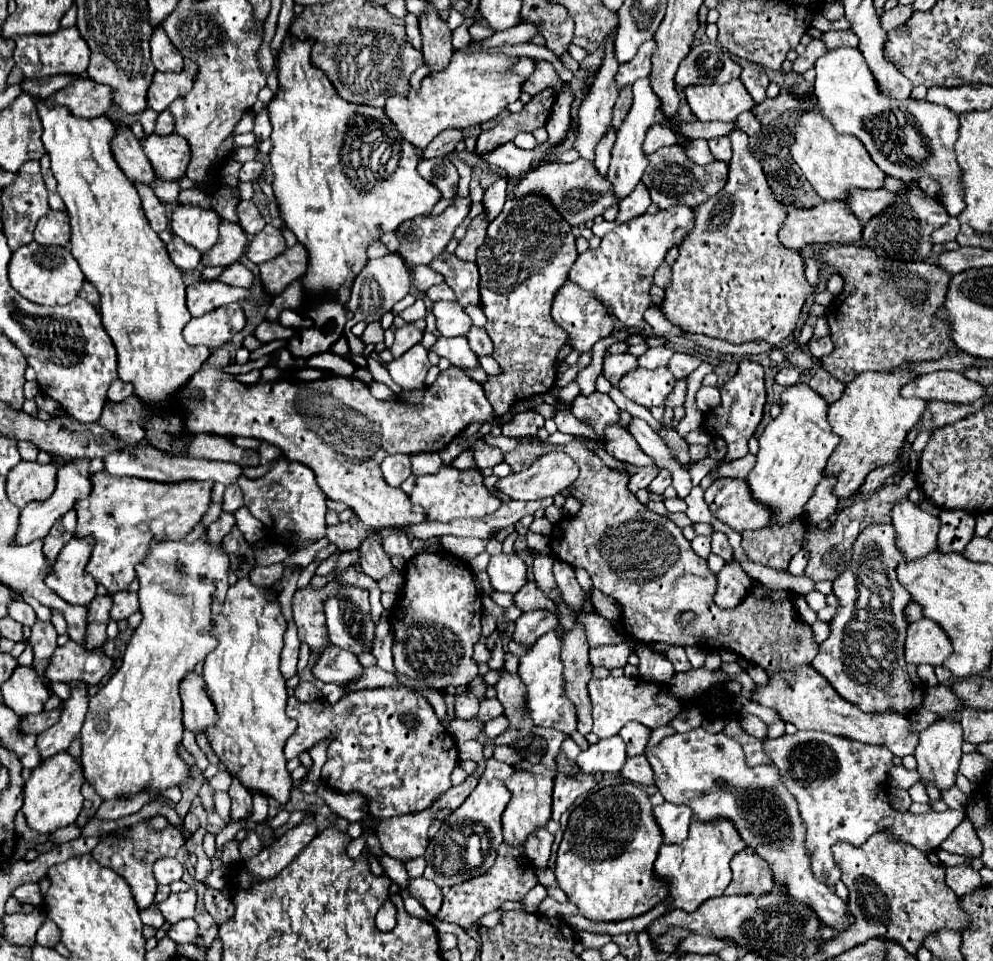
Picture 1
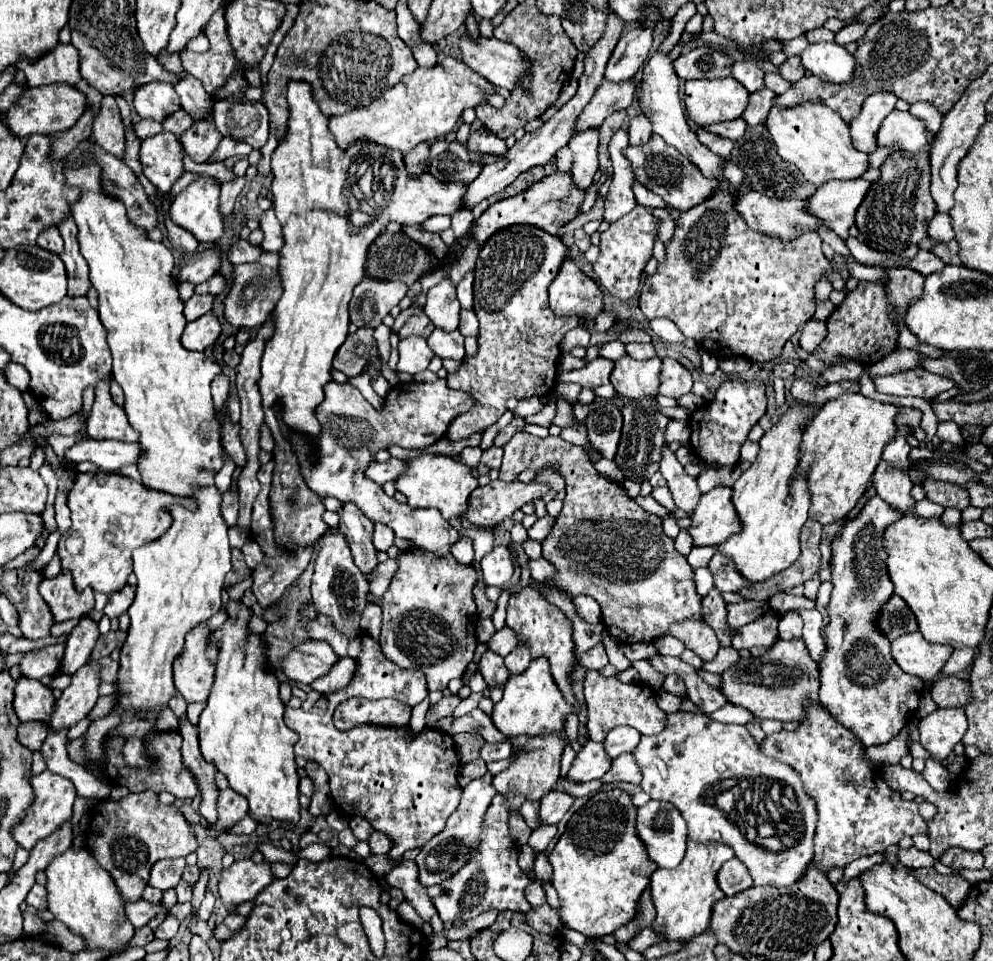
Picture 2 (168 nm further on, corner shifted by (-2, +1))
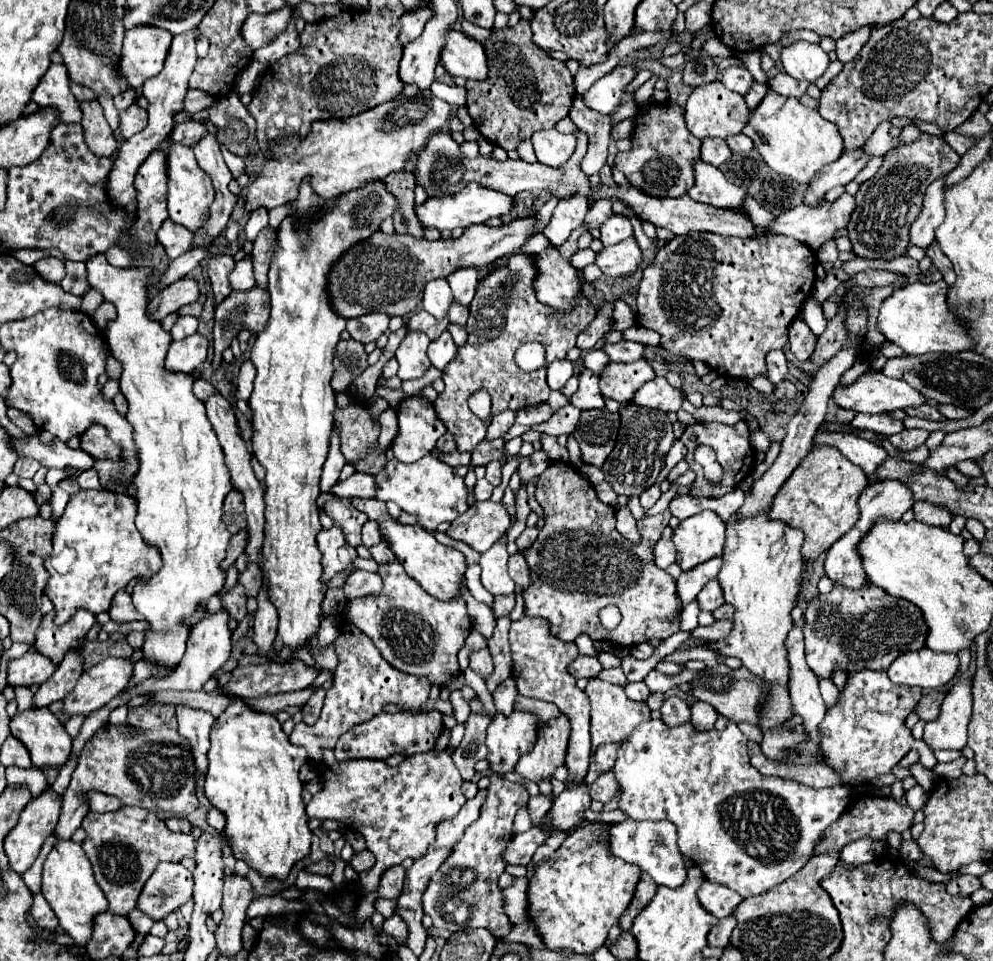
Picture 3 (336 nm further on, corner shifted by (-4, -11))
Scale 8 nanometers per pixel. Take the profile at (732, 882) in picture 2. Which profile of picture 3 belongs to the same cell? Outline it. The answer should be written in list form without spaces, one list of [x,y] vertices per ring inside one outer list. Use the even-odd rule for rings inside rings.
[[[705,880],[705,884],[699,888],[697,896],[699,896],[701,906],[717,918],[725,918],[725,916],[733,914],[733,910],[739,906],[739,902],[743,902],[741,894],[737,894],[735,890],[729,890],[727,886],[721,886],[719,882],[715,884],[709,880]]]

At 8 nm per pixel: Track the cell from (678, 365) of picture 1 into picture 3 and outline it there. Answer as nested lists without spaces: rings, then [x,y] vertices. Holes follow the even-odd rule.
[[[653,378],[651,382],[645,382],[641,390],[635,394],[633,402],[639,406],[649,406],[663,412],[677,412],[681,410],[681,398],[683,392],[673,388],[667,378]]]

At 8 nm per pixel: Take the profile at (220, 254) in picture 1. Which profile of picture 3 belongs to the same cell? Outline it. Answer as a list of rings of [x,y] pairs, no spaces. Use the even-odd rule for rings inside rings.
[[[181,278],[173,286],[163,288],[151,302],[149,314],[155,320],[163,320],[167,314],[179,310],[185,304],[191,304],[199,298],[199,282],[195,278]]]

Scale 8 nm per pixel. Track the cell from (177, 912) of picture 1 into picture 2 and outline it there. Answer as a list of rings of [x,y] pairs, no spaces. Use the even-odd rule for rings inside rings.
[[[137,900],[137,902],[125,902],[125,916],[127,916],[127,920],[135,928],[145,926],[159,912],[167,914],[167,910],[161,904],[149,904],[149,902],[141,902],[141,900]]]

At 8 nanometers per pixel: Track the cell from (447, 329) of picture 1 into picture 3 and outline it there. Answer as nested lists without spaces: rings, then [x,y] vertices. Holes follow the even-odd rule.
[[[433,280],[425,286],[423,294],[423,310],[427,310],[435,318],[445,318],[453,304],[453,294],[447,280]]]

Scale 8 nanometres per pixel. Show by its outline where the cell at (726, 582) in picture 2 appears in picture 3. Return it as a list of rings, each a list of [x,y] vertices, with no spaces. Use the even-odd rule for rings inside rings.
[[[717,580],[713,582],[707,582],[705,588],[701,590],[701,594],[697,596],[699,604],[701,604],[701,610],[717,610],[719,606],[725,604],[725,598],[721,594],[721,586]]]

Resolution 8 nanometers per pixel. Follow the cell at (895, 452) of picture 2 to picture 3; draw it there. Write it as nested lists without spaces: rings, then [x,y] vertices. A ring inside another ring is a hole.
[[[903,430],[899,434],[889,436],[891,444],[899,450],[899,452],[911,452],[917,446],[921,446],[927,440],[929,432],[927,430]]]

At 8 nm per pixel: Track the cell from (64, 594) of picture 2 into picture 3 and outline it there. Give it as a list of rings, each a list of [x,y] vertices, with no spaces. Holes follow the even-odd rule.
[[[79,610],[69,622],[61,624],[61,626],[57,626],[53,622],[53,618],[55,618],[53,612],[43,616],[39,630],[37,630],[35,646],[41,654],[51,658],[55,664],[59,664],[71,648],[81,646],[85,634],[95,624],[95,616],[89,614],[87,610]]]

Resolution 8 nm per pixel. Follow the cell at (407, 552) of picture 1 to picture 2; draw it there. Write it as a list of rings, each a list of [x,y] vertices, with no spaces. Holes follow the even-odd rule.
[[[375,524],[373,526],[373,544],[375,544],[375,548],[377,550],[387,550],[387,548],[391,548],[391,544],[393,544],[393,540],[395,540],[395,534],[391,534],[391,530],[389,528],[385,528],[383,524]]]

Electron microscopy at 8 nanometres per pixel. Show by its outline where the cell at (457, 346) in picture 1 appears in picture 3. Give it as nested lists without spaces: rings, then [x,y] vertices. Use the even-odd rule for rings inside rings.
[[[445,330],[437,340],[431,342],[431,346],[427,350],[427,356],[429,356],[429,360],[435,368],[443,370],[457,356],[457,346],[453,342],[453,336]]]

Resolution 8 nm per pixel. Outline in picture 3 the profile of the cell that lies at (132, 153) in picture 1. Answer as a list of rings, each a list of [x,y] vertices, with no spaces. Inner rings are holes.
[[[97,100],[83,102],[83,120],[81,126],[85,130],[85,142],[97,156],[113,156],[117,152],[117,140],[113,136],[113,130],[109,128],[103,108]]]

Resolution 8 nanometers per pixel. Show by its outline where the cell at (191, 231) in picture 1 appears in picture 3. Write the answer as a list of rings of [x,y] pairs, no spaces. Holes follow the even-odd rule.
[[[171,144],[171,150],[167,154],[169,154],[169,196],[167,196],[169,218],[191,232],[197,232],[207,222],[209,206],[213,204],[215,198],[211,178],[199,168],[191,148],[181,144]]]

